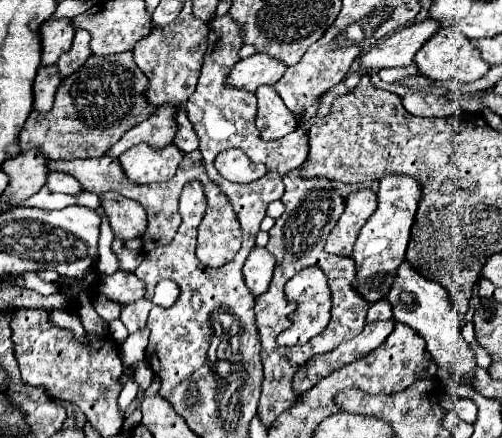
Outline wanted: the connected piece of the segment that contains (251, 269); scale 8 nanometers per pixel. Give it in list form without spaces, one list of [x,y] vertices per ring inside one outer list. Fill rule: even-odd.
[[[255,247],[249,253],[243,267],[243,275],[245,275],[247,287],[255,293],[255,297],[267,291],[271,283],[273,267],[275,267],[275,257],[271,257],[271,253],[265,247]]]

